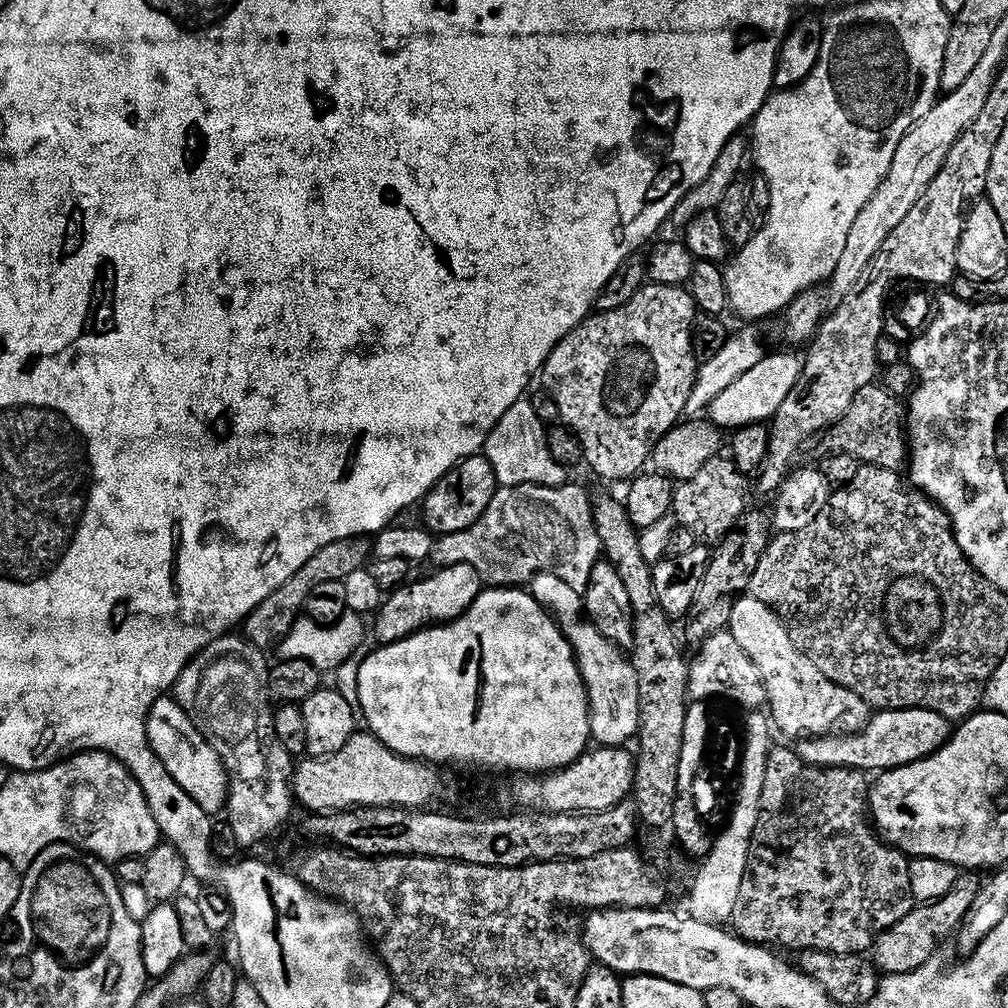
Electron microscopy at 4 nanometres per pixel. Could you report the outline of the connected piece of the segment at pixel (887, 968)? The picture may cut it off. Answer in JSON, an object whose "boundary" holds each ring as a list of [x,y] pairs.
{"boundary":[[[961,875],[960,880],[954,886],[954,890],[950,890],[950,894],[946,894],[946,898],[938,898],[929,904],[917,903],[916,909],[910,914],[906,914],[906,918],[902,918],[902,922],[887,928],[876,939],[876,943],[870,952],[876,968],[881,973],[897,976],[898,974],[910,974],[914,970],[925,968],[927,964],[933,963],[937,959],[935,957],[936,951],[951,936],[953,939],[966,918],[966,914],[974,906],[974,898],[978,898],[982,880],[976,876],[979,875]]]}

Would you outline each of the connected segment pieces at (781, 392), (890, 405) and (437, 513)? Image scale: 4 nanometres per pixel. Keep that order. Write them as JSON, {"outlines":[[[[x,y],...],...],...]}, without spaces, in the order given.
{"outlines":[[[[780,352],[777,356],[765,355],[764,360],[752,370],[742,374],[732,386],[723,390],[706,409],[712,423],[722,430],[737,430],[750,424],[764,424],[775,417],[778,406],[786,402],[786,397],[794,390],[804,369],[804,361],[792,352]]],[[[879,383],[858,390],[858,398],[850,402],[850,410],[827,432],[823,433],[825,453],[853,456],[861,465],[900,472],[910,460],[909,429],[906,427],[906,408],[892,392]]],[[[484,454],[468,456],[433,486],[422,501],[424,508],[423,527],[437,537],[466,531],[475,525],[488,511],[493,499],[498,496],[498,483],[494,466]]]]}

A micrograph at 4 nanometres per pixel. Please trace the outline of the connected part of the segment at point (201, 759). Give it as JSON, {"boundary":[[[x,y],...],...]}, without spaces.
{"boundary":[[[175,698],[159,700],[150,710],[148,740],[178,786],[182,786],[182,790],[186,790],[186,794],[190,794],[190,798],[194,798],[194,802],[198,802],[204,812],[215,814],[225,811],[228,803],[229,769],[224,769],[224,760],[216,753],[217,745],[196,727]]]}

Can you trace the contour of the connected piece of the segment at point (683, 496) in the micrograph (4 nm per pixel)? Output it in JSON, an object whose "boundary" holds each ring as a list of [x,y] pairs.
{"boundary":[[[728,456],[711,459],[690,480],[681,481],[673,496],[671,513],[677,523],[694,532],[699,541],[714,544],[736,530],[740,520],[753,505],[754,484]]]}

